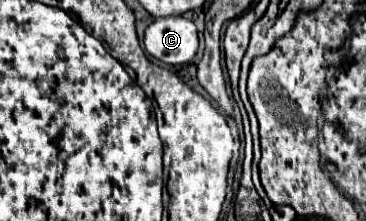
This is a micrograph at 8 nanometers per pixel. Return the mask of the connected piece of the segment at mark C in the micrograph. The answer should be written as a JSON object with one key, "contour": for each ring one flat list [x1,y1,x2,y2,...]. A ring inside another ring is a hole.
{"contour":[[159,17,145,31,145,49,167,65,189,63,197,53,197,29,187,17]]}

